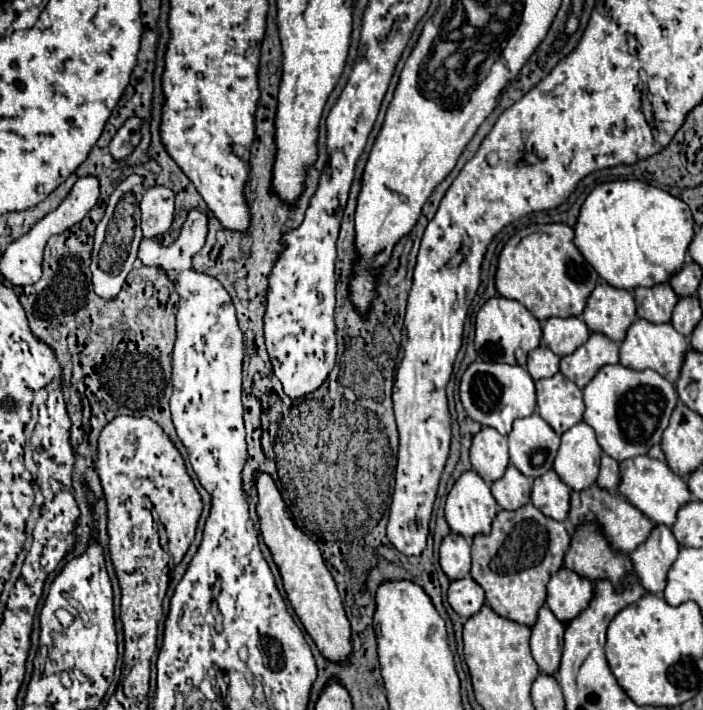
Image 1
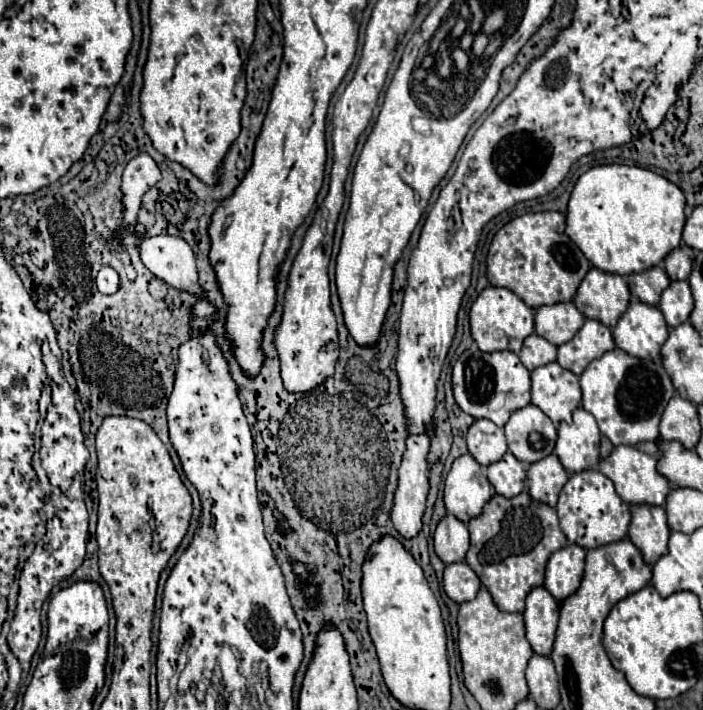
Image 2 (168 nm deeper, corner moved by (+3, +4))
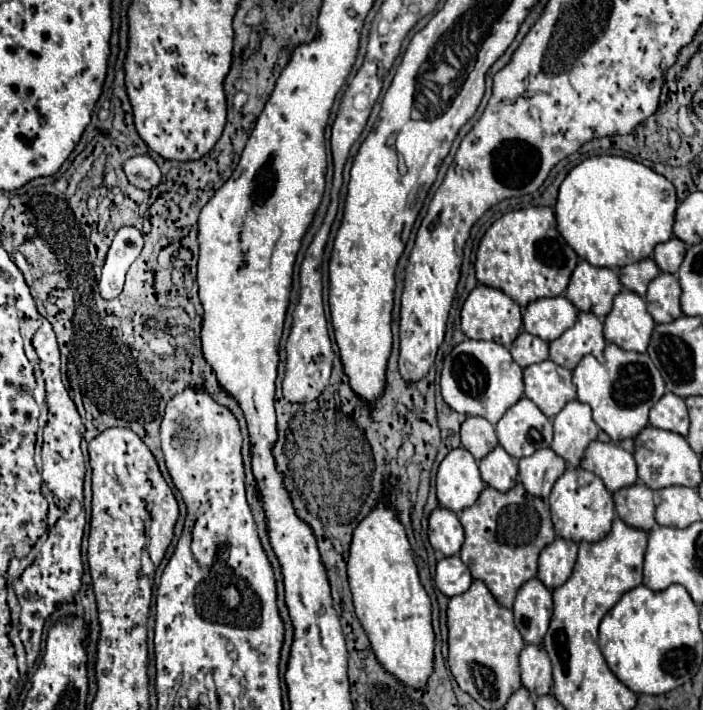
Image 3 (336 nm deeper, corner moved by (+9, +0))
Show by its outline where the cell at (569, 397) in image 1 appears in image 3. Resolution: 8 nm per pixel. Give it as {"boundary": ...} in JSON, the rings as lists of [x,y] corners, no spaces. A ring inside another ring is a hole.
{"boundary":[[[548,361],[524,369],[526,397],[538,405],[546,417],[556,417],[562,407],[576,399],[572,371]]]}

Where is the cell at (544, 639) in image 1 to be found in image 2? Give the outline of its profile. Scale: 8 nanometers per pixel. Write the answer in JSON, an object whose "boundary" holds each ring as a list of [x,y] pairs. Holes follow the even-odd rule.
{"boundary":[[[542,585],[534,587],[526,597],[526,609],[522,613],[526,623],[526,639],[540,655],[552,653],[558,625],[558,607],[558,601]]]}

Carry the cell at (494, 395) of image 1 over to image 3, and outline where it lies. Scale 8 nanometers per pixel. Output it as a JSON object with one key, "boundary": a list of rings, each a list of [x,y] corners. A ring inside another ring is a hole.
{"boundary":[[[464,339],[444,359],[440,375],[440,387],[444,401],[462,415],[478,415],[496,425],[500,417],[516,405],[524,395],[522,369],[516,365],[506,347],[494,341],[472,341]]]}

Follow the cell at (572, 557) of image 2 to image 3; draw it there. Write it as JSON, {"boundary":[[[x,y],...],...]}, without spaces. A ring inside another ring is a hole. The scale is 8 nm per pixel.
{"boundary":[[[558,537],[554,543],[542,549],[538,559],[536,579],[540,579],[550,591],[554,591],[556,587],[564,585],[572,575],[572,569],[576,565],[576,555],[578,555],[578,545],[574,541]]]}

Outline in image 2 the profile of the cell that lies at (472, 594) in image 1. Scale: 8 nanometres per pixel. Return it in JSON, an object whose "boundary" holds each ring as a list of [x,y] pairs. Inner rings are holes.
{"boundary":[[[458,561],[454,565],[446,565],[444,569],[444,591],[446,595],[456,601],[472,601],[480,589],[478,575],[470,569],[466,561]]]}

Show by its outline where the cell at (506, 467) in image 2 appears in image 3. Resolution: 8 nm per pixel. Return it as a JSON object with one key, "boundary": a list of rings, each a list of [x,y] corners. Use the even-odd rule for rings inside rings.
{"boundary":[[[500,445],[488,457],[484,457],[478,463],[478,467],[480,467],[482,481],[500,493],[510,491],[516,485],[518,461],[510,457]]]}

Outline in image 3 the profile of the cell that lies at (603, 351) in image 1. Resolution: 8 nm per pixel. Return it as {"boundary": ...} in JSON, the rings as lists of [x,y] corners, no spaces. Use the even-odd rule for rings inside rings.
{"boundary":[[[578,313],[576,323],[550,343],[550,359],[566,369],[574,369],[584,355],[602,357],[606,347],[602,319],[594,313]]]}

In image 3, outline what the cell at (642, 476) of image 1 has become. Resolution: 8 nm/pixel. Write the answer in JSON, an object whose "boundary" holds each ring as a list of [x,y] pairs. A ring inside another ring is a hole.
{"boundary":[[[592,441],[588,453],[584,453],[582,469],[596,473],[610,493],[616,493],[622,487],[638,483],[638,467],[634,455],[612,441]]]}

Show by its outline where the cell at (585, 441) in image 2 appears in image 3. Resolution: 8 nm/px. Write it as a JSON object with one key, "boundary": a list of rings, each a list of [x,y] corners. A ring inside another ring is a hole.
{"boundary":[[[570,401],[554,417],[552,451],[570,467],[580,467],[588,445],[598,435],[598,425],[592,421],[592,411],[580,401]]]}

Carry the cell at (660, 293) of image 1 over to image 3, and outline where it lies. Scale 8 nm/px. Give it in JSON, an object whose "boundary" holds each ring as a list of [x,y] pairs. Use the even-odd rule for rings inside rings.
{"boundary":[[[644,259],[620,269],[620,281],[628,291],[638,293],[642,299],[646,297],[646,289],[650,281],[660,273],[658,265],[652,259]]]}

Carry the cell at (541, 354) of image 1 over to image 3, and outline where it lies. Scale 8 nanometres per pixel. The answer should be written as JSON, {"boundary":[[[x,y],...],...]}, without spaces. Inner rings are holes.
{"boundary":[[[522,331],[516,337],[516,341],[514,341],[512,349],[510,349],[510,355],[514,357],[514,361],[522,369],[526,369],[528,365],[542,363],[542,361],[548,359],[548,343],[542,341],[540,337],[534,337],[534,335]]]}

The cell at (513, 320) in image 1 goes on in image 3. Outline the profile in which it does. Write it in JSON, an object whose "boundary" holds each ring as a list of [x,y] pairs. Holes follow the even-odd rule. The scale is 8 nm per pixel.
{"boundary":[[[476,285],[472,289],[472,293],[462,305],[460,319],[462,319],[462,331],[466,337],[478,339],[478,341],[494,341],[498,345],[504,345],[506,349],[510,349],[514,339],[522,331],[522,313],[518,303],[506,293],[502,293],[500,289],[486,287],[486,285]]]}

